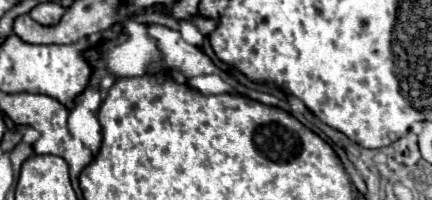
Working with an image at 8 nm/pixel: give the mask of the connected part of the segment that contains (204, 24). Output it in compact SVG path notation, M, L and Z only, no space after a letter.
M192 16L190 22L202 32L202 36L208 36L208 34L216 28L216 22L214 22L214 20L208 20L208 18L204 18L204 16Z

